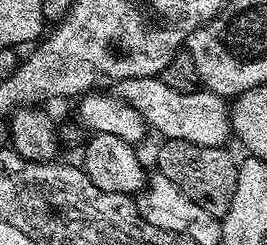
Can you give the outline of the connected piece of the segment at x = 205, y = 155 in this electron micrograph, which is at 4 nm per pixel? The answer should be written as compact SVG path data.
M167 139L161 145L163 147L158 151L157 174L168 177L168 181L172 181L180 193L192 197L200 209L208 209L208 213L219 217L226 215L236 193L239 160L233 159L226 147L192 145L192 141L179 139Z

